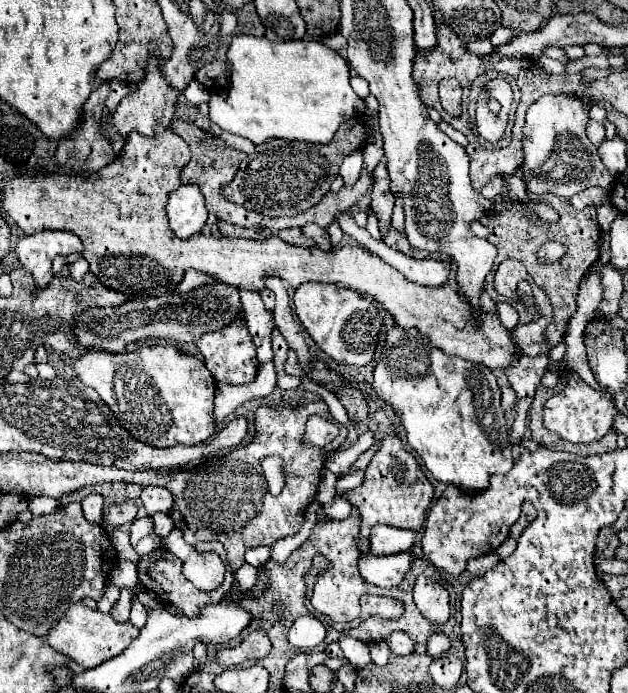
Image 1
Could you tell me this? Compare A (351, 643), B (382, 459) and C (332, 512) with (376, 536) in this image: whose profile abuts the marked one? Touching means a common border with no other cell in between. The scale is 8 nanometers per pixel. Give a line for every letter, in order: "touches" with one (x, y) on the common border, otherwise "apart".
A: apart
B: touches (391, 526)
C: apart

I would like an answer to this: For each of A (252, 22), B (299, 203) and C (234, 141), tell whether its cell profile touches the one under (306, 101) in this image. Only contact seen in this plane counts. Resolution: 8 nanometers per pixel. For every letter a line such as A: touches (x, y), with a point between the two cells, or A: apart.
A: touches (249, 34)
B: touches (307, 140)
C: touches (240, 136)

